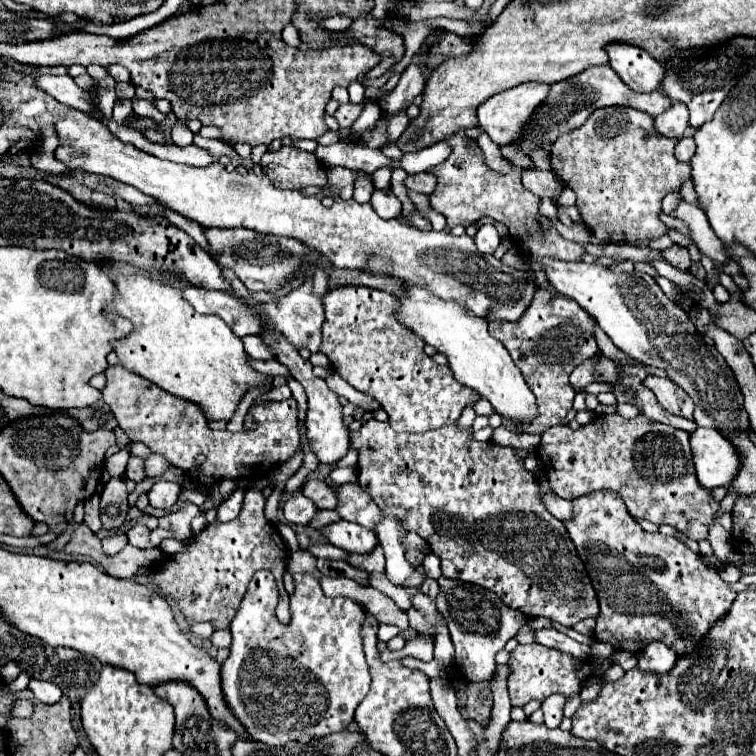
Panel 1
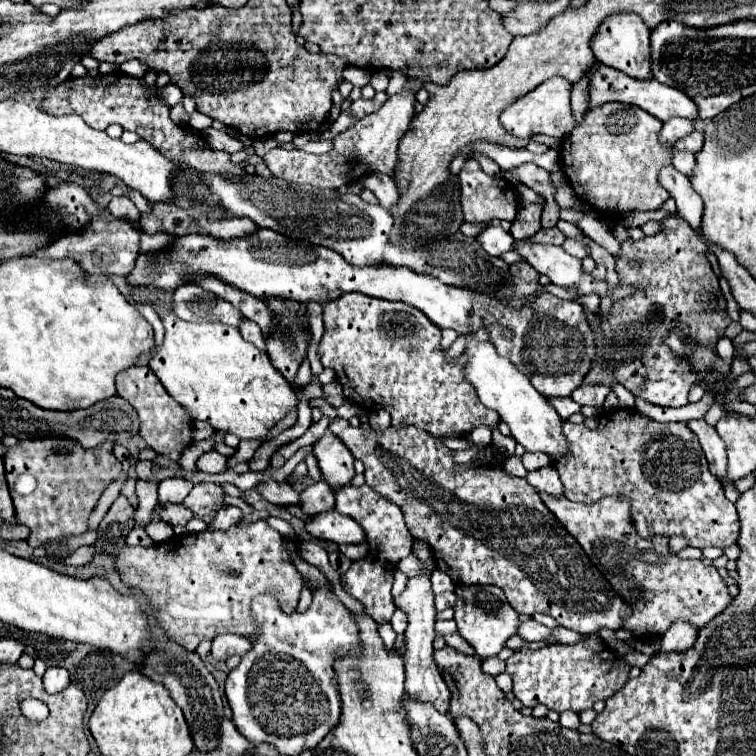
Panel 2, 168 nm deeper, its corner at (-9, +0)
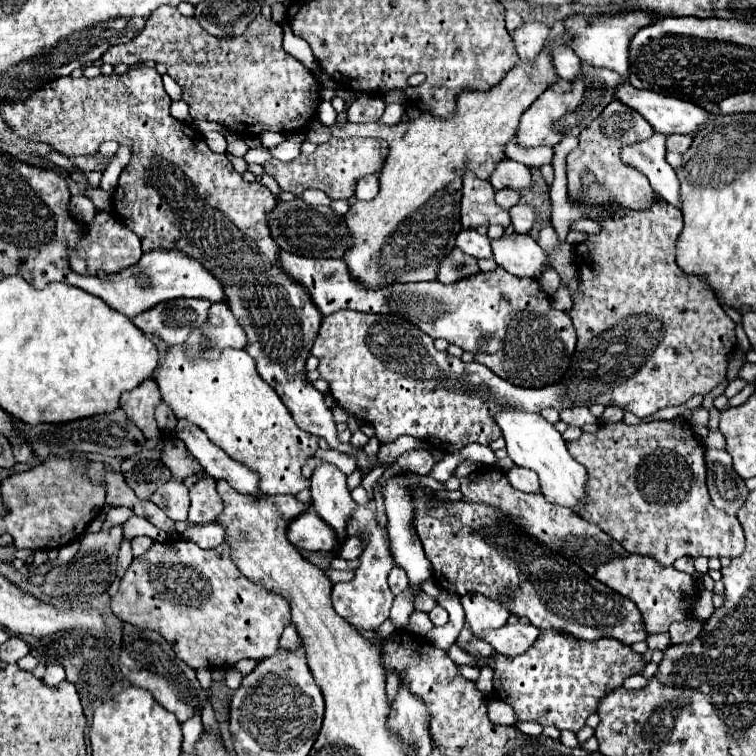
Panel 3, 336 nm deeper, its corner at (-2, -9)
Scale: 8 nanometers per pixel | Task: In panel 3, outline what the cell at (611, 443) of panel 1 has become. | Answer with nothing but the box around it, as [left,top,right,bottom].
[566,419,744,565]

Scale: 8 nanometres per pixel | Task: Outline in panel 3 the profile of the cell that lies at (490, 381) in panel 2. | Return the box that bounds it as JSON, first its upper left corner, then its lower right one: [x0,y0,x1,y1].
[496,409,588,511]

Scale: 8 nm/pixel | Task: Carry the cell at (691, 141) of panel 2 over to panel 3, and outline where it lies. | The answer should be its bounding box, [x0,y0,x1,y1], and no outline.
[666,135,692,153]

